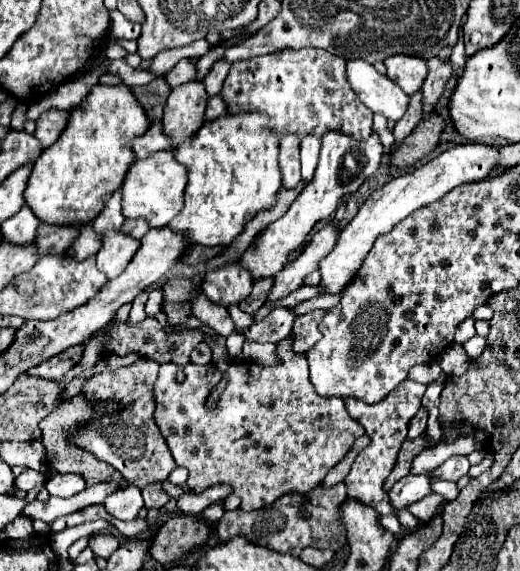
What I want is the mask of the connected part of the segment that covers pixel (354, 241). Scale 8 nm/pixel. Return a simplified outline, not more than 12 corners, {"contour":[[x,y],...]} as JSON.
{"contour":[[455,145],[373,191],[319,263],[341,293],[379,235],[457,185],[487,177],[499,149]]}

